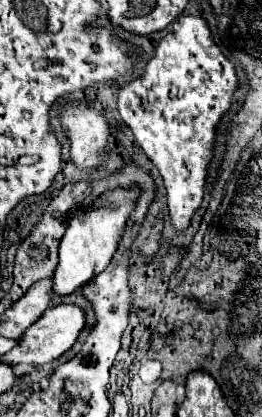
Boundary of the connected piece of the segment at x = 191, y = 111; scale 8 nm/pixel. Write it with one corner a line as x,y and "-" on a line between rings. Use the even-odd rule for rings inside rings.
180,16
172,24
170,32
158,42
154,56
148,60
142,74
126,82
118,90
116,108
120,112
122,122
132,130
134,140
140,144
144,154
152,160
152,164
158,168
160,176
164,178
164,186
168,192
170,222
176,232
184,232
190,226
190,220
202,202
206,168
214,148
214,132
220,118
232,106
232,94
236,86
238,80
236,80
234,64
226,60
220,48
214,44
208,24
198,16

